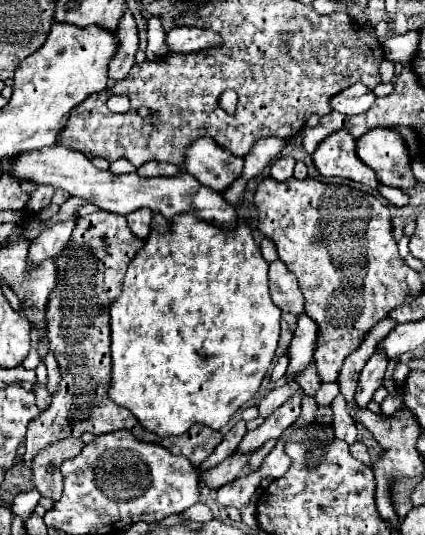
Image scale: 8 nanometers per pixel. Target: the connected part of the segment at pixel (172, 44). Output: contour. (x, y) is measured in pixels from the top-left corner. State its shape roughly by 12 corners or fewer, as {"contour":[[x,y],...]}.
{"contour":[[197,27],[167,31],[169,53],[215,47],[217,33]]}

